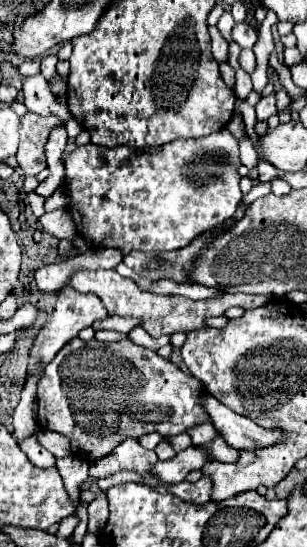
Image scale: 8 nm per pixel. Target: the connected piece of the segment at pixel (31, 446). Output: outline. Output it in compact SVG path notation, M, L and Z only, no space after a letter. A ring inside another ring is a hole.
M31 434L31 436L25 438L25 440L19 440L17 446L27 454L27 458L29 458L35 466L39 466L39 468L55 466L53 454L49 454L49 452L37 442L37 436L35 436L35 434Z

